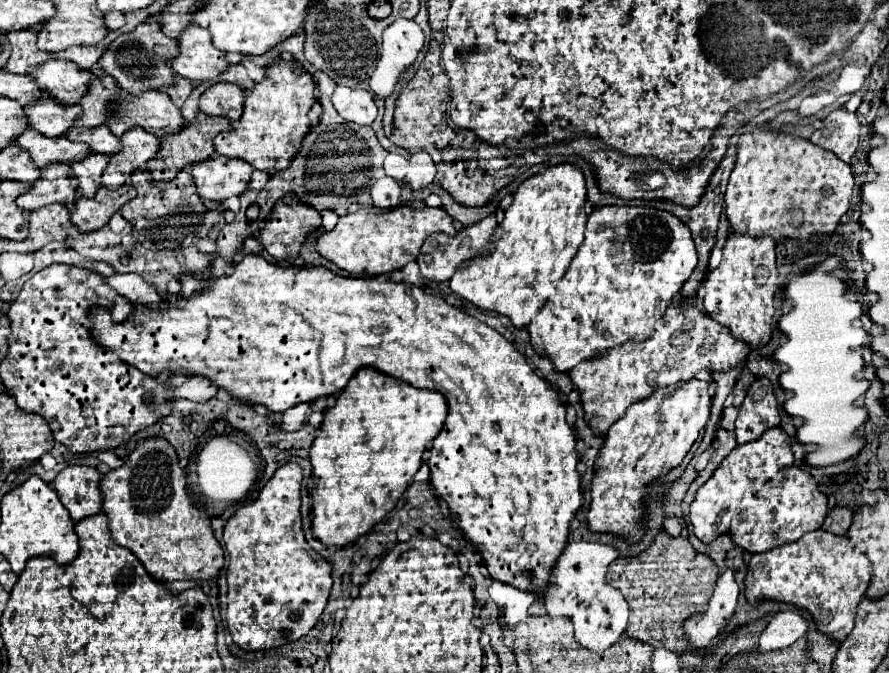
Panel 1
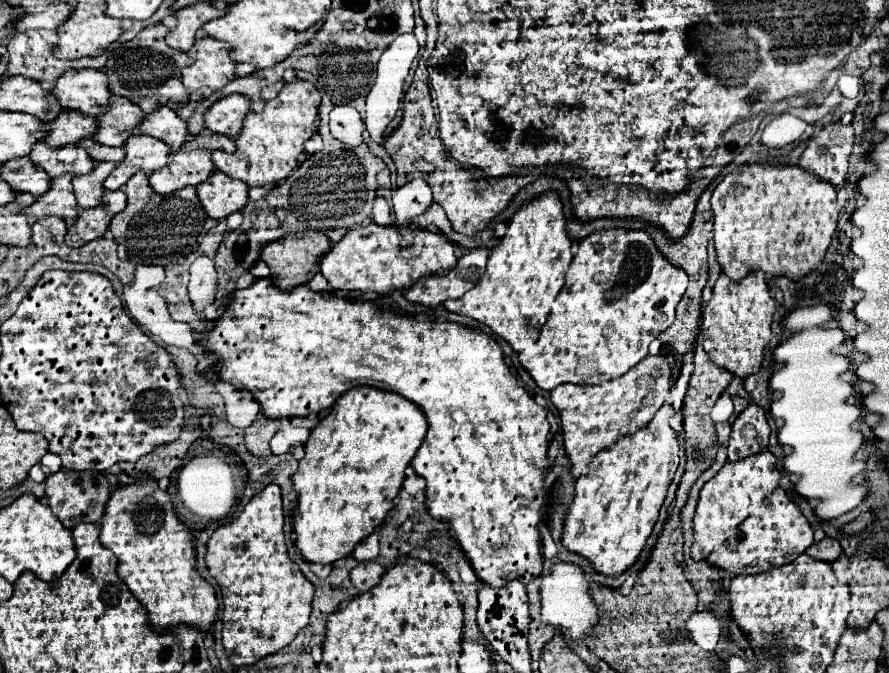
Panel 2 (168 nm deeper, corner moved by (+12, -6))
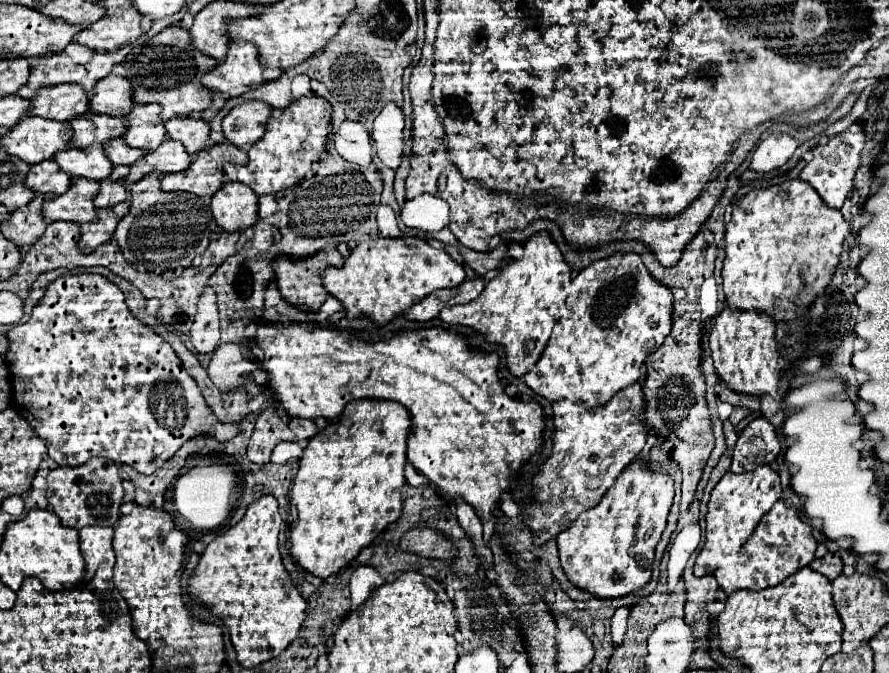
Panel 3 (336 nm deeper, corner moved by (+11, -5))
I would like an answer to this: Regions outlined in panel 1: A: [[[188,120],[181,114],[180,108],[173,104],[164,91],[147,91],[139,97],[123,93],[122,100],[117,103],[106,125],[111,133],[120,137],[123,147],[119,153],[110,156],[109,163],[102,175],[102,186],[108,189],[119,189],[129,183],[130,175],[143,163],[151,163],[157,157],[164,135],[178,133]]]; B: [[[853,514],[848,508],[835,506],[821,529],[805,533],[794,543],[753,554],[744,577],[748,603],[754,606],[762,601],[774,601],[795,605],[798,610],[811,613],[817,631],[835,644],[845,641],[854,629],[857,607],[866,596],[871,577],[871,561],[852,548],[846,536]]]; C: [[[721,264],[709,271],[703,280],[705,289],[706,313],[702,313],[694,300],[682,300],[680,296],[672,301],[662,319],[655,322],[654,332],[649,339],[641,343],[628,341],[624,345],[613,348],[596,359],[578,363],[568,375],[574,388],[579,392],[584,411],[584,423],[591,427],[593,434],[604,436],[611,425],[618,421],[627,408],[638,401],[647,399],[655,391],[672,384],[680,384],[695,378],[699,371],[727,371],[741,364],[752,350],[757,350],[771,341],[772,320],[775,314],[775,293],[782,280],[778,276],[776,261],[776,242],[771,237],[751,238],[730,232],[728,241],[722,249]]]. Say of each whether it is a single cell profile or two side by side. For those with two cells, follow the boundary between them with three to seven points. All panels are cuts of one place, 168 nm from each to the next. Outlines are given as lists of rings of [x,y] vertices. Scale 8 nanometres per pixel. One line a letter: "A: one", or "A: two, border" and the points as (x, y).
A: two, border (120, 138), (132, 126), (142, 126), (161, 138)
B: two, border (821, 529), (832, 532), (835, 535), (845, 536)
C: two, border (705, 313), (723, 326), (736, 339), (741, 340), (752, 349)

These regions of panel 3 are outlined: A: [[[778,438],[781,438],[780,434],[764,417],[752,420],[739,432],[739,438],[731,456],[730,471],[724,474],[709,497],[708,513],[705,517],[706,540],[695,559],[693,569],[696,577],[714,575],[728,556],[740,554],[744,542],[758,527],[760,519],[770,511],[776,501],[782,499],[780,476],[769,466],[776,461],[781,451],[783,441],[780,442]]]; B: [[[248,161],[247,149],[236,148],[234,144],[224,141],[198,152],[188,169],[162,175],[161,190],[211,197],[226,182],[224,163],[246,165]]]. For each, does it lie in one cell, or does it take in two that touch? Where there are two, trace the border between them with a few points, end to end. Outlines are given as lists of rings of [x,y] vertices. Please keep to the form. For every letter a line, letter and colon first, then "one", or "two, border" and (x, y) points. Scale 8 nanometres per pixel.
A: two, border (768, 465), (758, 465), (751, 471), (744, 471), (742, 473), (730, 471)
B: one

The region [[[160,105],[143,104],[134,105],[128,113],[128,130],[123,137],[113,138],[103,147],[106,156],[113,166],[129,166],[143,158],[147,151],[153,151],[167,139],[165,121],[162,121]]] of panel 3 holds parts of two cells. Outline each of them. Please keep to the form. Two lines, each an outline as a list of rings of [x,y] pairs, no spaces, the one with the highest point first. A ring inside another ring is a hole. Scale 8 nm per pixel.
[[[143,104],[134,105],[133,110],[128,113],[128,130],[123,134],[123,139],[132,148],[153,151],[167,139],[165,121],[162,121],[160,105]]]
[[[123,137],[113,138],[113,140],[106,142],[103,147],[113,166],[126,165],[130,167],[133,162],[140,160],[147,154],[147,150],[129,146]]]

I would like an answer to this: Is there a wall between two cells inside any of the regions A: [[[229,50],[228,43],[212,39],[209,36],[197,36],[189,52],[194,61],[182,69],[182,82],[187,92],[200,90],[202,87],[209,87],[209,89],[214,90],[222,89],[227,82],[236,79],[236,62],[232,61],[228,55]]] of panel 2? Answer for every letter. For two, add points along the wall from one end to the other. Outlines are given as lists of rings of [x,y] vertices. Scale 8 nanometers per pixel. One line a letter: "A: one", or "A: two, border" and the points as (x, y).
A: one

